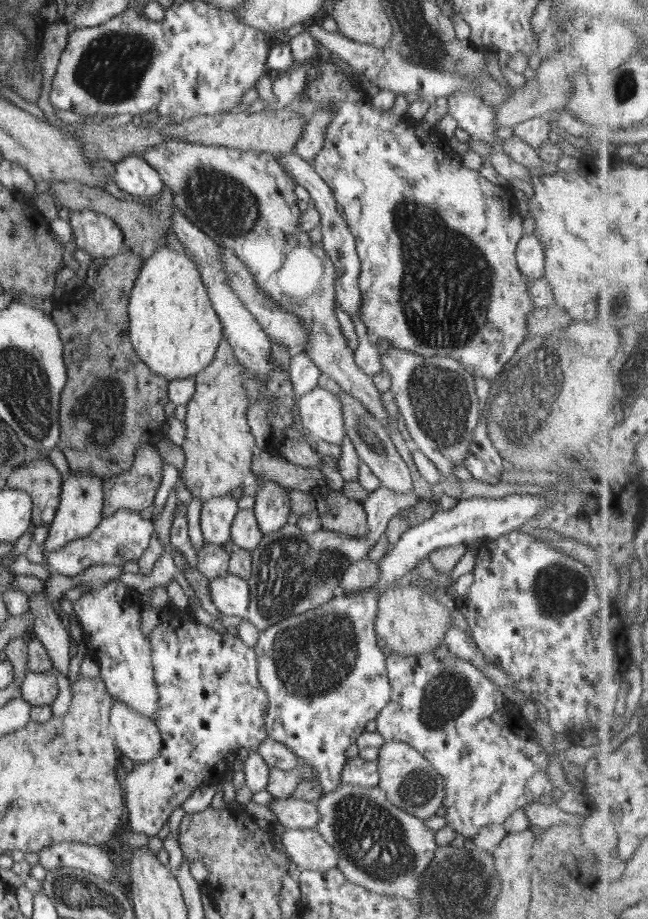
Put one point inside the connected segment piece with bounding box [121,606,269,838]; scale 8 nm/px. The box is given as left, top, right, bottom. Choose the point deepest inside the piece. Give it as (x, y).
(211, 703)

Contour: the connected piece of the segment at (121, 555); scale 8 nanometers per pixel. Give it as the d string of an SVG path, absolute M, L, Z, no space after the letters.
M120 509L112 516L103 518L88 536L73 540L54 552L44 550L43 554L48 559L48 570L51 573L76 576L88 567L98 564L124 566L126 562L138 562L150 546L152 532L155 531L151 519L144 519L138 511Z

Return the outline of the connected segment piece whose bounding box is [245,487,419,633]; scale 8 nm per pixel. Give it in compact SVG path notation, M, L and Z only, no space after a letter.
M378 487L372 491L362 505L367 514L369 531L360 546L344 546L334 542L334 532L320 529L313 533L304 532L298 525L286 523L278 530L263 534L258 546L251 551L252 572L249 584L249 608L246 620L261 633L282 619L303 614L328 602L338 594L344 571L358 560L368 557L368 552L380 540L390 519L402 509L415 506L419 496L415 493L400 494L389 488Z

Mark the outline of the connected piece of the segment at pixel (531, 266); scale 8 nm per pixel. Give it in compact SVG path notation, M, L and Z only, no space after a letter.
M536 235L520 237L515 257L520 272L529 282L545 276L544 249Z

